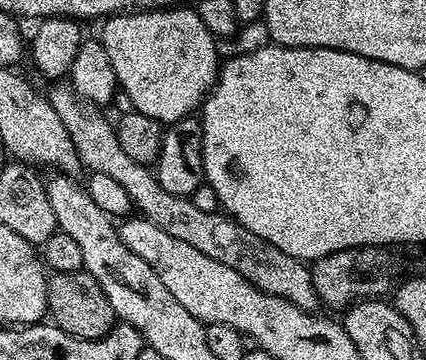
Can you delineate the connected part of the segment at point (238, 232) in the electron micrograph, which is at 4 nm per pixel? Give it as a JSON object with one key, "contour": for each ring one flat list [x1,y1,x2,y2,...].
{"contour":[[57,81,47,91,47,98,51,109,59,113,59,121,67,125,67,133,71,133,71,141,75,145,78,164,86,167,89,173,104,173,111,177,118,185,127,189,127,197,140,218,159,225,171,237,184,241,207,253,207,257,215,257,215,261,223,261,235,273,243,273,247,281,251,281,263,293,271,293,275,297,283,297,304,311,316,312,319,300,315,293,315,285,311,281,311,270,302,260,283,253,283,249,275,249,271,241,263,241,263,237,255,237,251,229,239,225,237,220,228,213,220,210,215,213,203,213,193,204,192,198,167,193,163,185,159,185,156,174,146,164,135,161,119,145,117,128,112,122,101,116,102,112,92,105,86,105,77,98,72,86,65,81]]}

